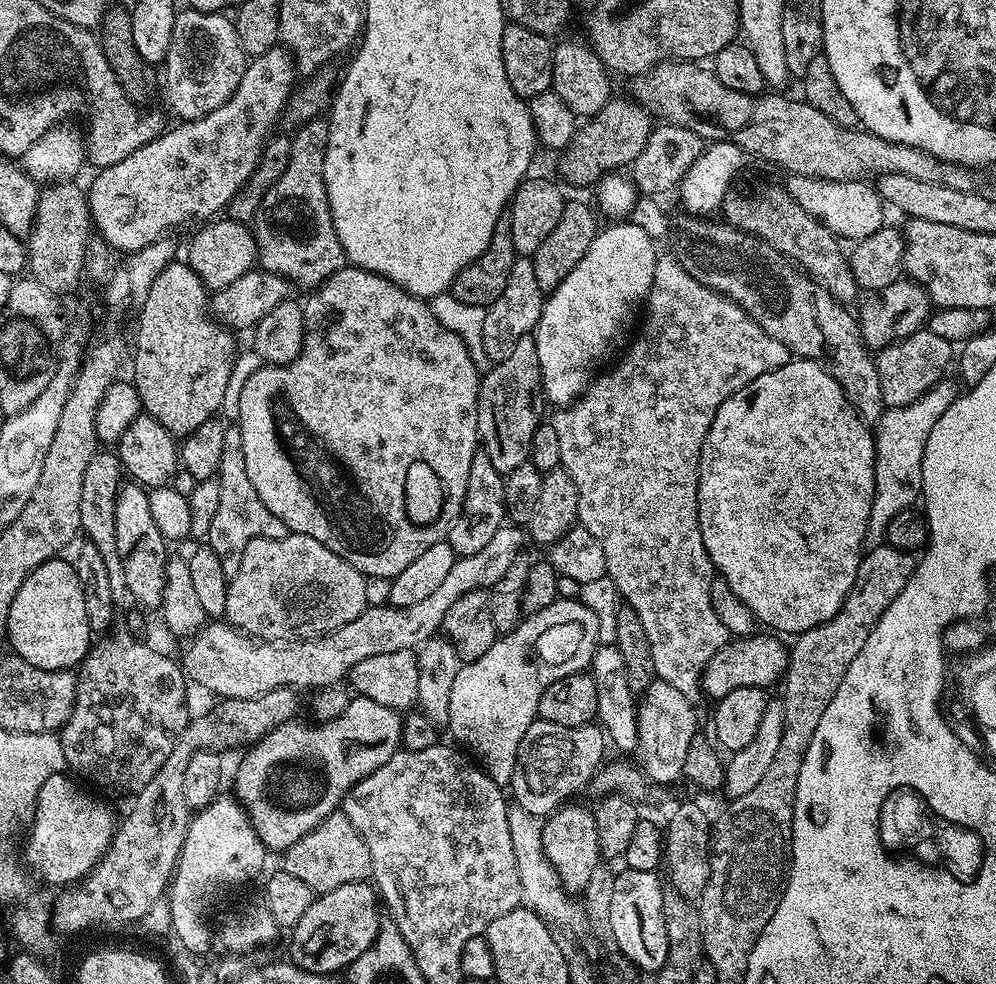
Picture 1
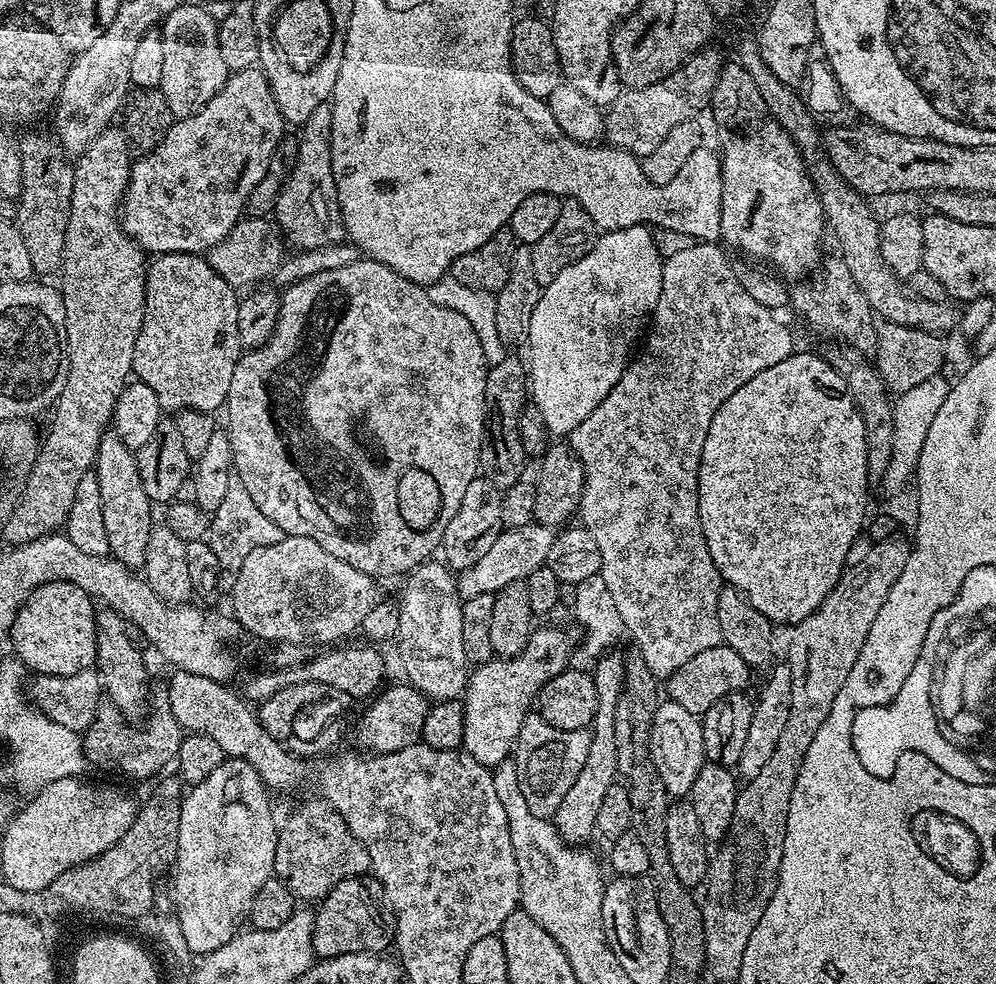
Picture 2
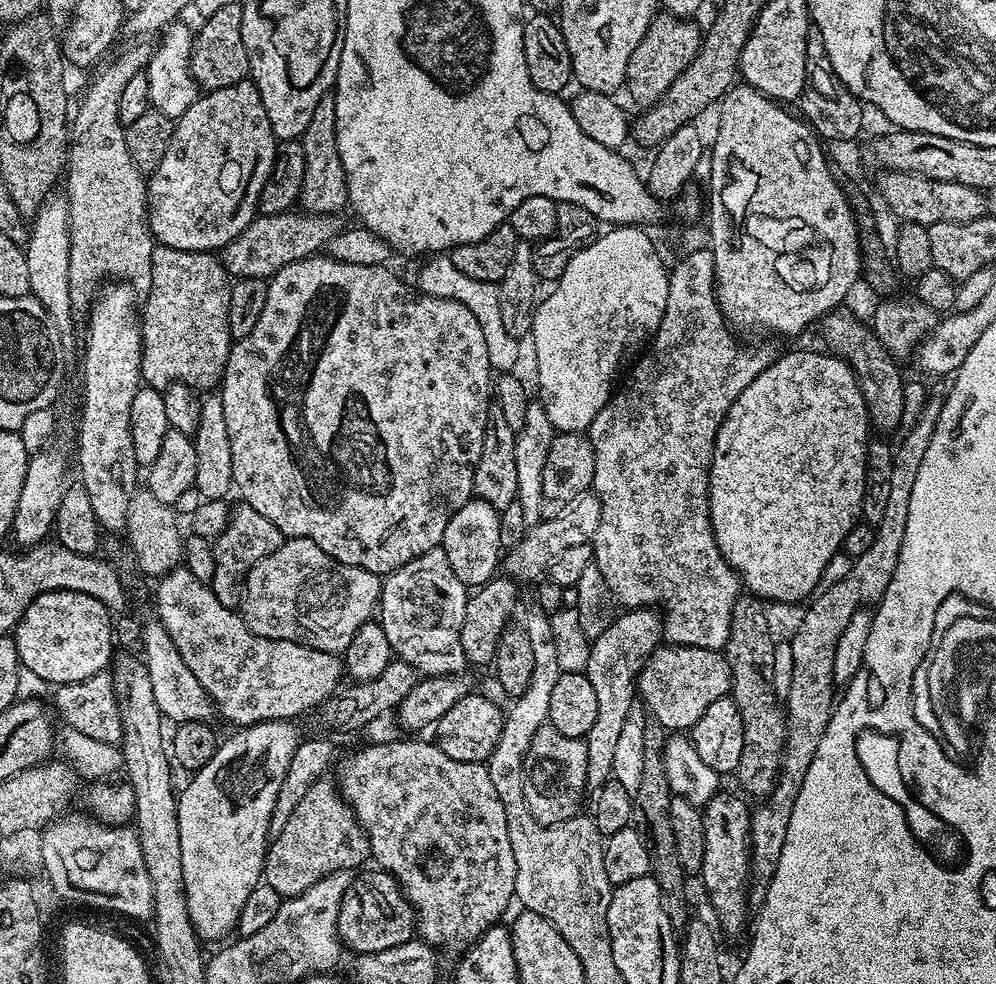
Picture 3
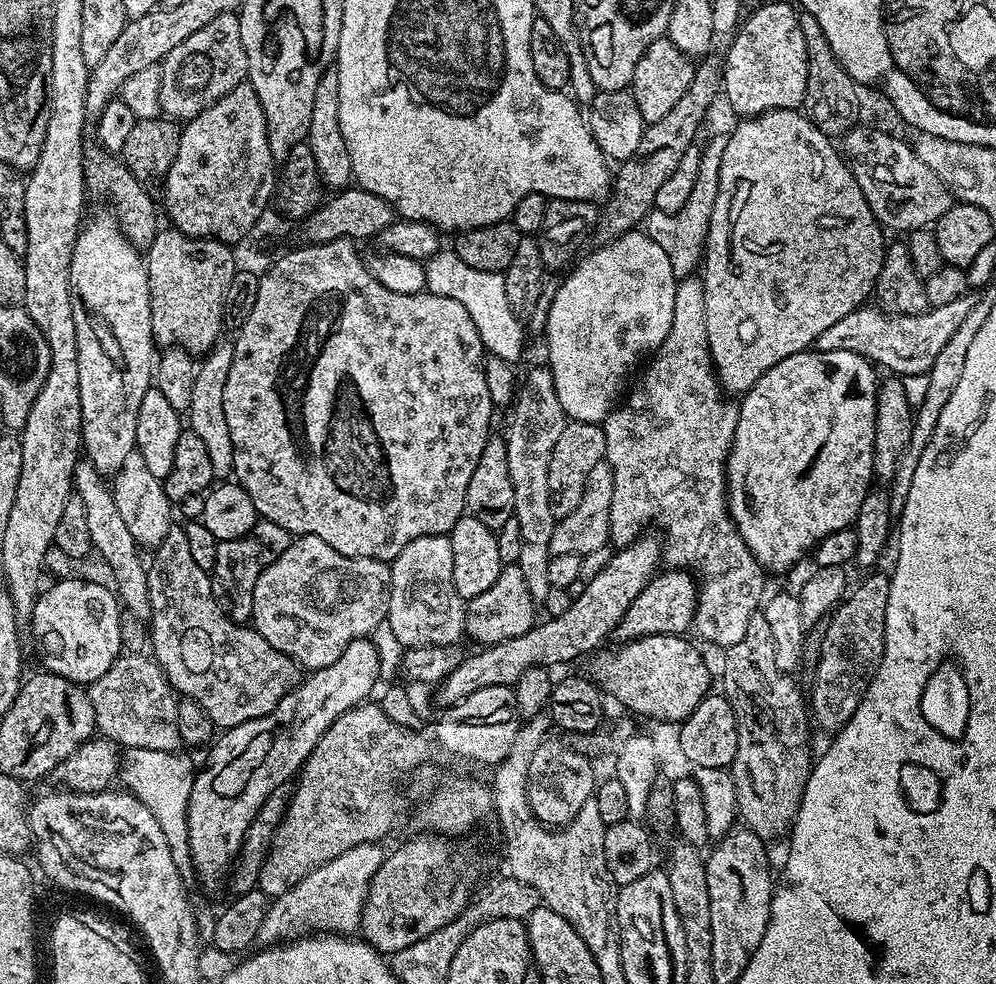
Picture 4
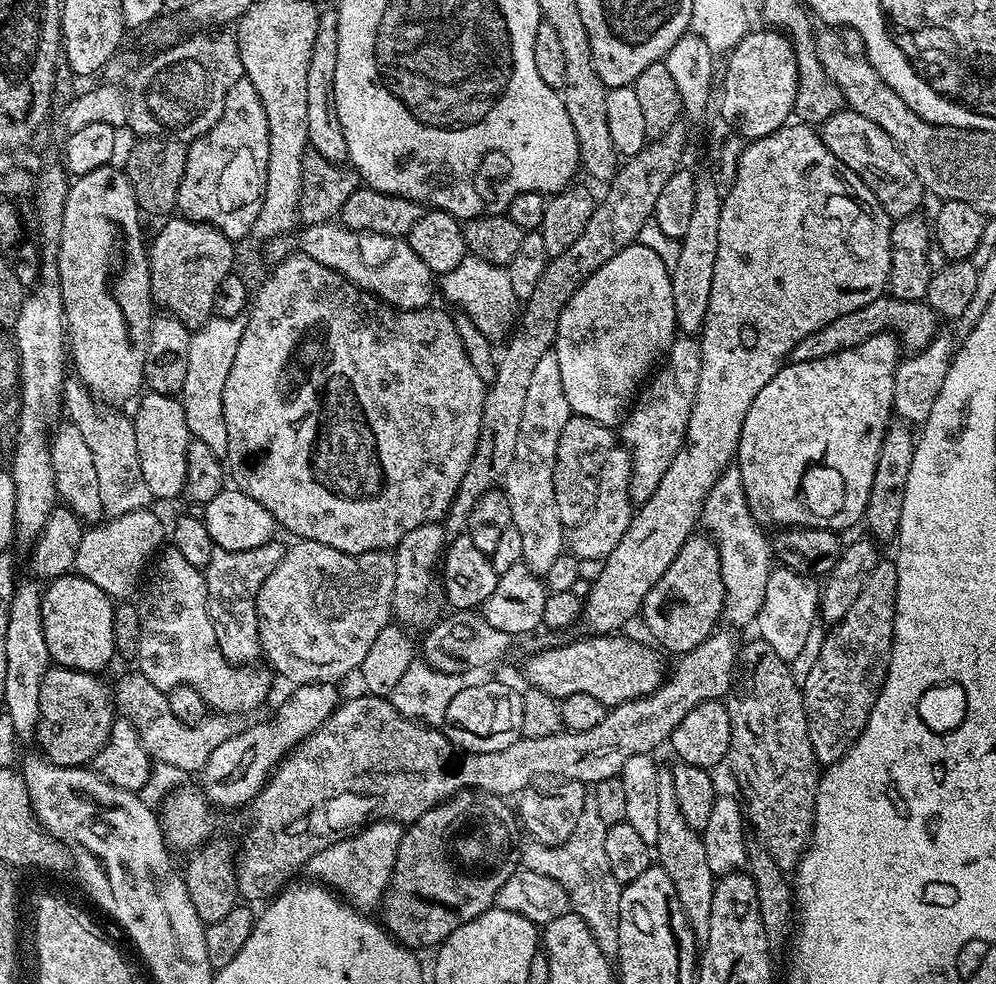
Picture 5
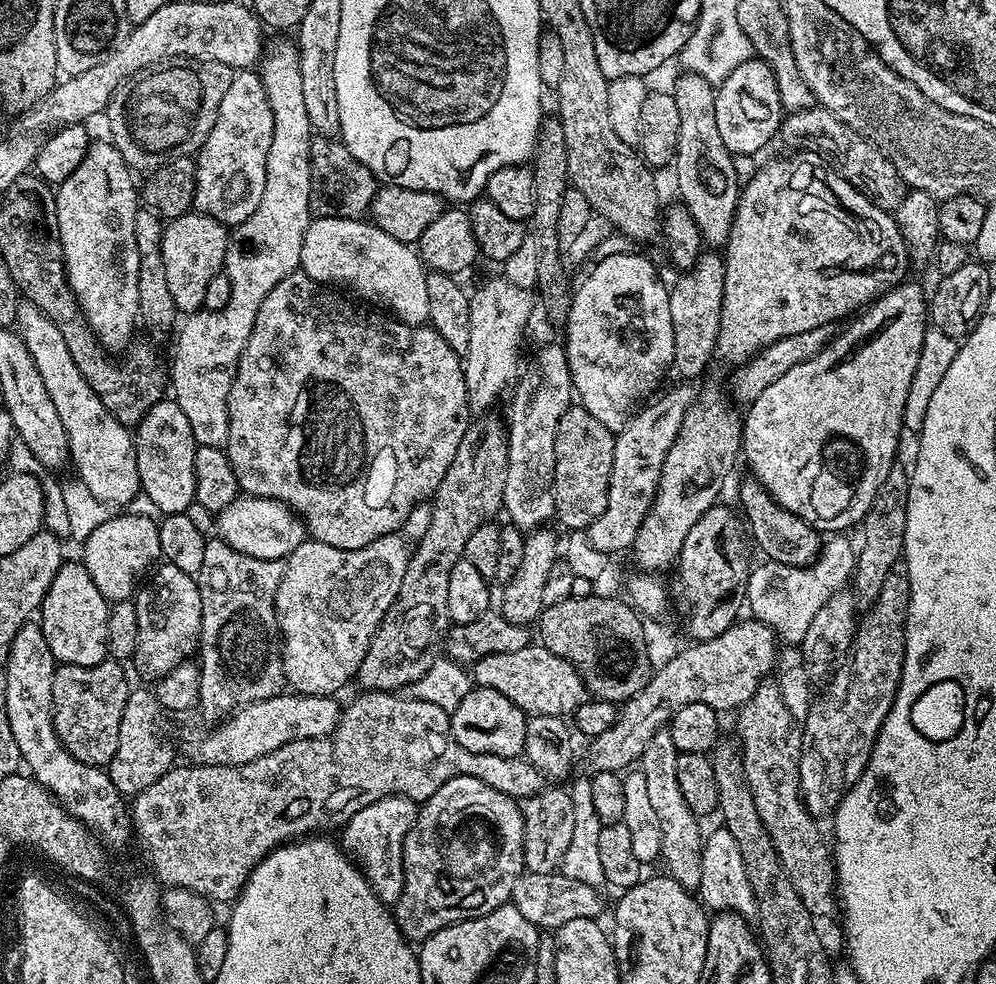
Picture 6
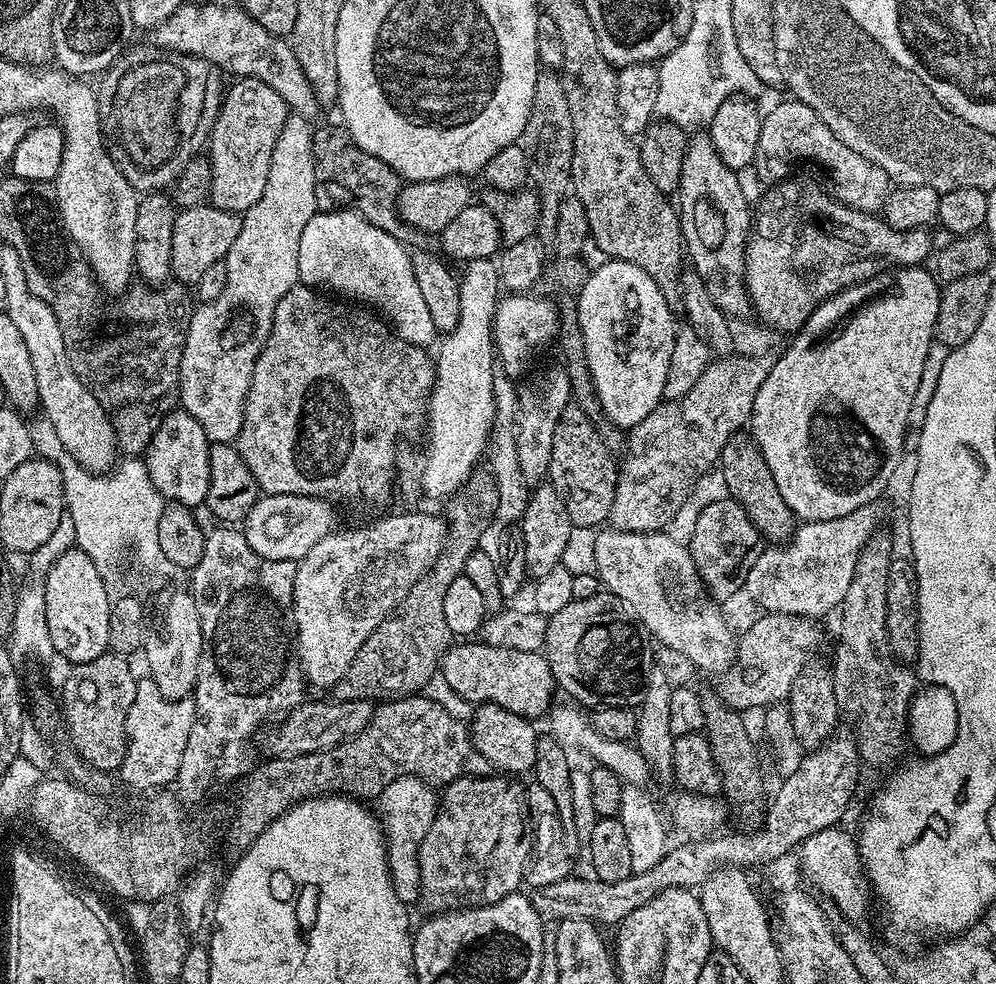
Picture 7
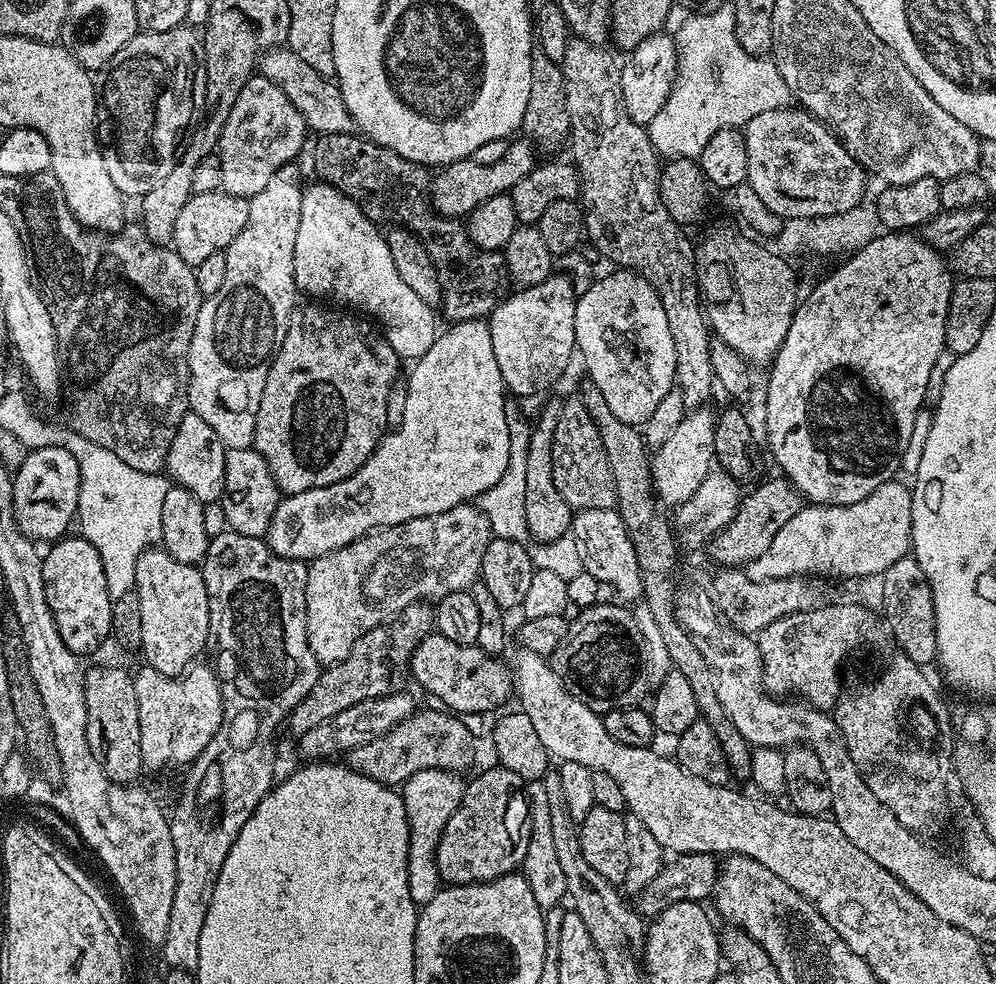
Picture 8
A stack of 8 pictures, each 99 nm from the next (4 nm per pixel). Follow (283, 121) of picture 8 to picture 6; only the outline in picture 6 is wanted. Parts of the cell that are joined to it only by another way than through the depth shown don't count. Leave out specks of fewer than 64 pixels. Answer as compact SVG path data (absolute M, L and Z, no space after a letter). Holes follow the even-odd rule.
M237 71L222 98L222 106L218 106L218 118L206 142L194 156L195 211L225 226L246 222L246 218L258 210L262 190L266 190L266 154L270 154L270 138L274 138L274 110L270 110L270 98L266 98L266 86L262 86L260 73Z

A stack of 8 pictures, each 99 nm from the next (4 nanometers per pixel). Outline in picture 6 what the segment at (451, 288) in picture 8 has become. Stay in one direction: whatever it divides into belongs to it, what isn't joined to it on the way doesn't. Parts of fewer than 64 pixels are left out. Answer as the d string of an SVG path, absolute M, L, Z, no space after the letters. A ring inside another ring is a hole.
M313 135L310 142L312 163L312 215L341 216L343 220L363 217L371 209L372 199L378 187L375 174L366 170L339 139L331 136Z

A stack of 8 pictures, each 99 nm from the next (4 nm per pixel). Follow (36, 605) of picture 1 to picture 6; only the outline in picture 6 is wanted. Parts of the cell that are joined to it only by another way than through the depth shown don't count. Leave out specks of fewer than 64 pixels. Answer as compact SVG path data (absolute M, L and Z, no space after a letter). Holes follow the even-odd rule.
M66 562L54 574L54 582L50 582L50 590L46 590L44 600L38 609L38 623L42 634L46 638L46 646L50 646L50 654L60 664L73 664L74 666L94 666L100 664L108 656L108 643L106 642L106 618L108 617L109 601L99 593L90 573L81 562Z

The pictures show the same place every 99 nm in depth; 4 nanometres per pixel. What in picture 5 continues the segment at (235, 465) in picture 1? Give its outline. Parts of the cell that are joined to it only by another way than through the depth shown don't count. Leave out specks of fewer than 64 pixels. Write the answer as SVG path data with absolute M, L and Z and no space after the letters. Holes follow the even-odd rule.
M280 538L254 546L254 550L213 547L210 562L202 570L208 591L208 613L216 631L216 641L224 657L234 664L248 666L261 659L256 595L258 590L262 590L262 582L270 578L270 570L282 562L285 547L285 541L280 541Z

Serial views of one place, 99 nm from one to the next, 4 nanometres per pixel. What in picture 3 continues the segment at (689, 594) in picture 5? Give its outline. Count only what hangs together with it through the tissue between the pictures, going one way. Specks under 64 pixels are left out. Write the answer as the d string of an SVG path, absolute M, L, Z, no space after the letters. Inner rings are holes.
M655 607L630 608L621 613L617 620L616 617L609 619L602 634L591 637L584 671L584 675L590 678L590 686L594 686L594 695L598 698L598 718L594 721L594 726L590 726L588 735L583 737L588 788L592 790L601 788L612 776L618 736L633 715L632 703L637 703L638 700L640 672L653 652L661 647L664 635L664 621Z

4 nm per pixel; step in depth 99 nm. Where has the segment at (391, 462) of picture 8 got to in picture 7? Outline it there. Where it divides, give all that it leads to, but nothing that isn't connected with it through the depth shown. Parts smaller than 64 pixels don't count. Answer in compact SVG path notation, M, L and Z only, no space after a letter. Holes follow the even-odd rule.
M495 259L469 260L463 265L464 276L459 277L462 314L454 331L443 337L444 345L440 353L435 353L436 381L432 387L432 396L428 399L426 428L428 424L428 453L423 453L425 466L423 495L432 500L443 501L460 491L465 483L477 471L480 459L485 459L489 451L490 437L495 422L494 384L497 377L492 372L494 366L493 324L498 301L502 296L500 269ZM264 494L242 522L250 550L267 560L301 560L309 550L333 531L332 504L328 498L298 494Z

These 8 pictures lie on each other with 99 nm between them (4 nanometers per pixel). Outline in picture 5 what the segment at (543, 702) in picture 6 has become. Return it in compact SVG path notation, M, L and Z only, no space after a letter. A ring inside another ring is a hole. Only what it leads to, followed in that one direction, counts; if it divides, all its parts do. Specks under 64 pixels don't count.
M588 634L585 640L572 640L557 648L544 648L524 664L524 676L531 687L554 698L570 694L590 694L606 706L637 700L654 691L666 679L666 668L652 648L627 640L624 634Z

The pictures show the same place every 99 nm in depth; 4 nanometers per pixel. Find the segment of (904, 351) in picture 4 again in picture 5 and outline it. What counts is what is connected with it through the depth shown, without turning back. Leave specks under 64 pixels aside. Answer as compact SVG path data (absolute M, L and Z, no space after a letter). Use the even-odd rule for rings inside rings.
M885 294L858 310L850 311L849 314L834 319L821 330L807 335L802 342L798 342L798 346L792 351L791 359L798 362L828 357L842 349L860 345L869 337L887 330L891 330L899 338L905 351L913 354L924 350L937 335L936 323L938 323L936 312L925 301L894 299L891 295Z

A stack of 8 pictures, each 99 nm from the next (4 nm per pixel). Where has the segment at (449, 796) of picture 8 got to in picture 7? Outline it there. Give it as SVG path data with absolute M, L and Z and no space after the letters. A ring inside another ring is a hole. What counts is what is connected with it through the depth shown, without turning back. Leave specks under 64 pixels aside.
M399 776L390 786L380 791L378 819L384 830L384 845L388 848L388 869L394 882L394 890L402 902L412 906L420 900L420 867L418 850L430 822L434 822L438 807L438 792L433 785L416 776Z

